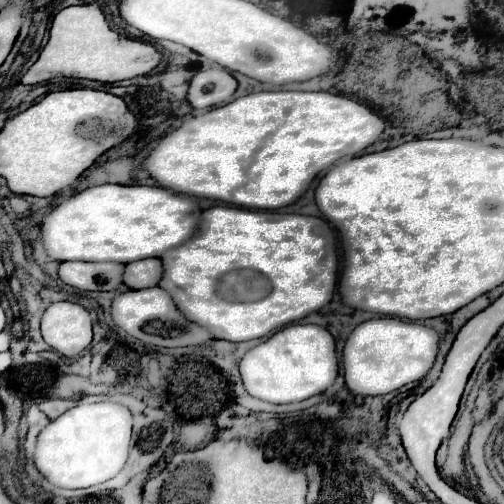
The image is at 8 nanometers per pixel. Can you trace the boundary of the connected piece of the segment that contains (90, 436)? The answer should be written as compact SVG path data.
M114 402L82 404L76 414L72 408L56 420L50 420L36 436L34 466L44 480L58 488L90 488L102 484L114 478L128 458L132 426L126 424L132 424L130 412Z

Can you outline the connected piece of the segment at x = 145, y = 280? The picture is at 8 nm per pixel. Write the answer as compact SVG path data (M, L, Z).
M146 258L138 262L130 262L124 266L124 284L132 290L152 288L162 278L162 262L158 258Z

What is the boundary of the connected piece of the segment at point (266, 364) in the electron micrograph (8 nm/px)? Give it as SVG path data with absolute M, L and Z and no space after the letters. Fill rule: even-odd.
M292 324L266 342L248 350L238 364L242 384L250 396L272 402L272 404L290 404L300 402L310 396L324 392L338 376L338 362L334 350L334 338L322 326L314 324Z

